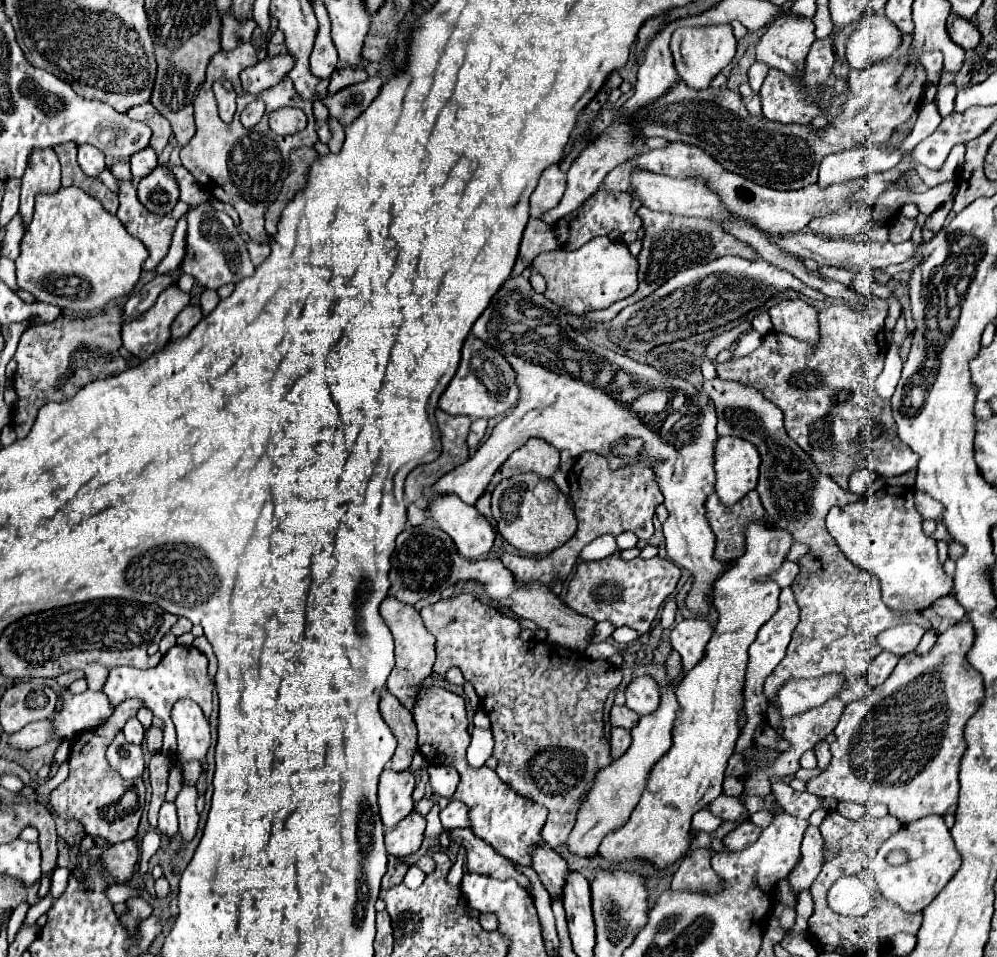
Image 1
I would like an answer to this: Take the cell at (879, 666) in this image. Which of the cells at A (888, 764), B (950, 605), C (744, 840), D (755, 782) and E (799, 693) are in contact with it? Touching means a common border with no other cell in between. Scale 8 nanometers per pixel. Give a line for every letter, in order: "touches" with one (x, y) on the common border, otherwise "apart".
A: touches (887, 678)
B: apart
C: apart
D: touches (867, 671)
E: apart

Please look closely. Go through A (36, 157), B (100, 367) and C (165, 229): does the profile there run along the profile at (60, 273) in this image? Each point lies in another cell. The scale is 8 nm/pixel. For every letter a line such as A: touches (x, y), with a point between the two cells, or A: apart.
A: touches (34, 202)
B: touches (84, 315)
C: touches (136, 238)

